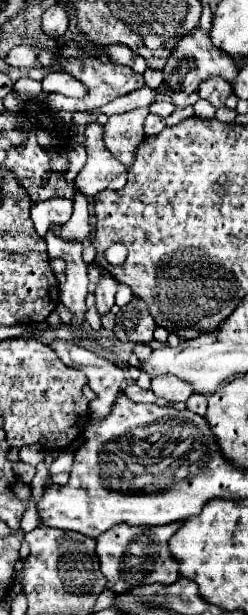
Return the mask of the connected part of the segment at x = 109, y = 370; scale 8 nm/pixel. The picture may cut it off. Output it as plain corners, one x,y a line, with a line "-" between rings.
54,340
50,344
50,348
58,354
58,358
70,366
70,368
78,368
88,376
88,386
96,392
96,400
90,402
90,414
92,420
104,420
110,410
112,410
112,402
124,382
124,372
122,368
114,366
112,362
100,358
98,354
74,344
74,342
66,342
66,340

